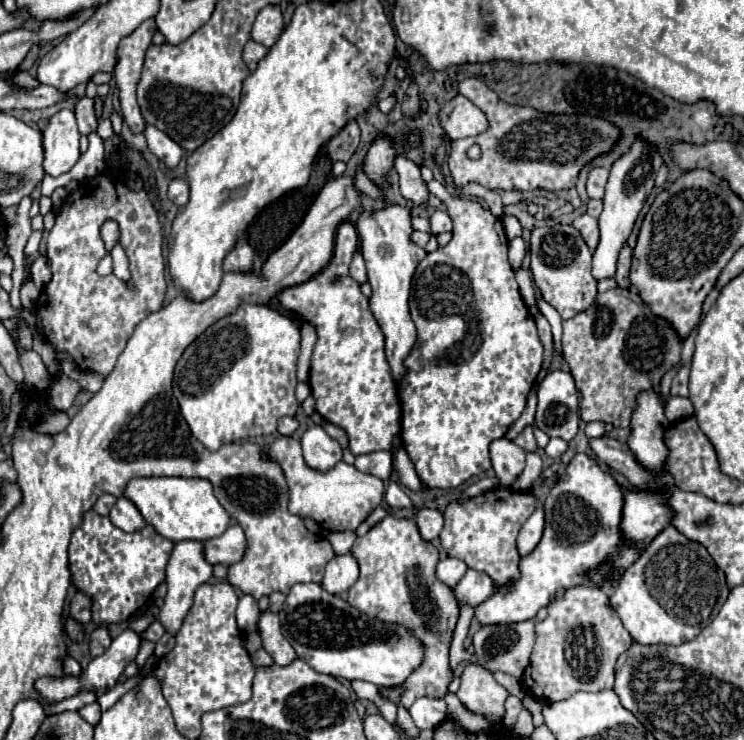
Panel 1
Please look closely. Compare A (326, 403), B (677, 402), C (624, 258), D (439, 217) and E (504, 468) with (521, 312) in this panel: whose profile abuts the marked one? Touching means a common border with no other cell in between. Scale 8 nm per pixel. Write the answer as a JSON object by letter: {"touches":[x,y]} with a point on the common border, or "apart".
{"A":{"touches":[400,409]},"B":"apart","C":"apart","D":{"touches":[451,220]},"E":{"touches":[488,449]}}

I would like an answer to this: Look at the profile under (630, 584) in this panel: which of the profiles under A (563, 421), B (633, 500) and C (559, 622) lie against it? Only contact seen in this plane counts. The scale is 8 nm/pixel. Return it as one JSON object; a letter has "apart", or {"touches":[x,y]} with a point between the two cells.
{"A":"apart","B":{"touches":[655,535]},"C":{"touches":[619,617]}}

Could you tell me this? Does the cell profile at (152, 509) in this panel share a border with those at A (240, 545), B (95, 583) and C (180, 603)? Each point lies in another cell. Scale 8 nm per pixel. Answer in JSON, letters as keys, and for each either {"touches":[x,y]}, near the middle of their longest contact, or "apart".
{"A":{"touches":[217,536]},"B":{"touches":[161,534]},"C":{"touches":[190,539]}}

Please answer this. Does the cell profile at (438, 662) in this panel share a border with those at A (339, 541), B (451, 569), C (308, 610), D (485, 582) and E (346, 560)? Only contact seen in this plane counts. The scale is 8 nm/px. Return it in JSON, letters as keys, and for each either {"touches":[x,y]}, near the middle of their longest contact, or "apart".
{"A":{"touches":[353,543]},"B":{"touches":[438,578]},"C":{"touches":[400,625]},"D":{"touches":[455,598]},"E":{"touches":[358,572]}}

